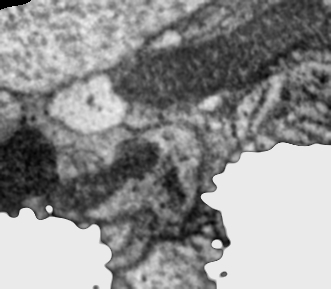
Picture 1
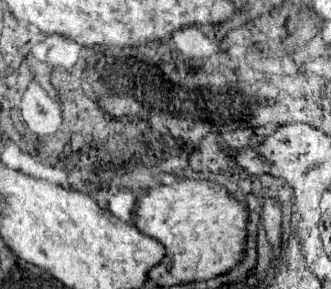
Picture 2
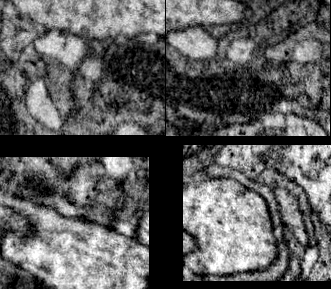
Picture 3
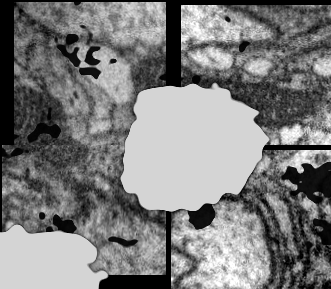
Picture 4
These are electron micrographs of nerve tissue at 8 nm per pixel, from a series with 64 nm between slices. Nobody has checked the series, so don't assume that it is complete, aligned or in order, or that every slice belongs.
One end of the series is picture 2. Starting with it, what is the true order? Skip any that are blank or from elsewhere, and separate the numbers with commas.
2, 3, 4, 1

